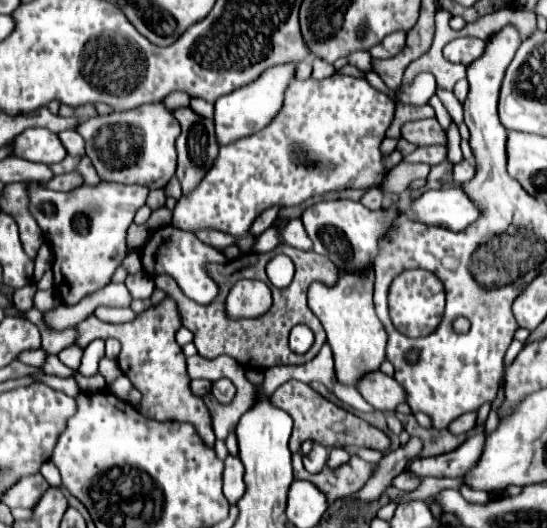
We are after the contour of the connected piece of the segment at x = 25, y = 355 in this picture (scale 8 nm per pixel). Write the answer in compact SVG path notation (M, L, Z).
M30 350L30 352L22 352L22 354L18 356L18 360L20 360L22 364L36 366L36 368L42 366L44 358L46 358L46 352L44 352L44 350Z

